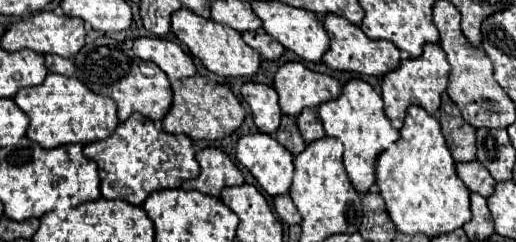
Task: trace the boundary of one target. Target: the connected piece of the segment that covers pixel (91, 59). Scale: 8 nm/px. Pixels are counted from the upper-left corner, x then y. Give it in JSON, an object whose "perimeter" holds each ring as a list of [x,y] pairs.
{"perimeter":[[[134,25],[120,33],[88,31],[86,45],[74,57],[74,77],[78,77],[94,93],[114,99],[118,105],[120,121],[126,121],[132,113],[142,113],[144,117],[158,121],[164,117],[164,113],[168,113],[168,107],[172,103],[172,89],[166,73],[156,67],[156,63],[142,61],[134,55],[132,39],[138,35],[142,35],[140,27]]]}

